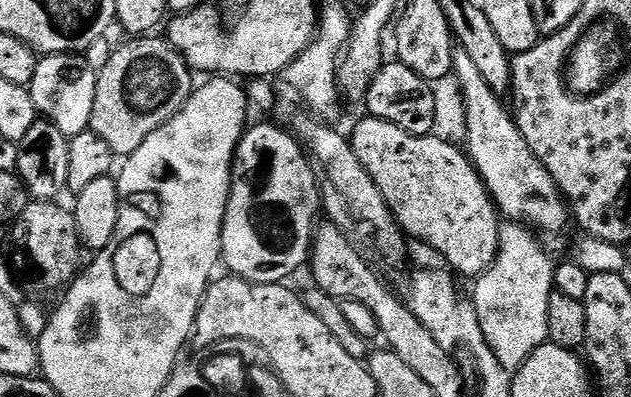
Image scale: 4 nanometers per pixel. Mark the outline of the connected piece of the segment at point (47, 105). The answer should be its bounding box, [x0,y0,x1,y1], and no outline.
[30,54,98,139]

